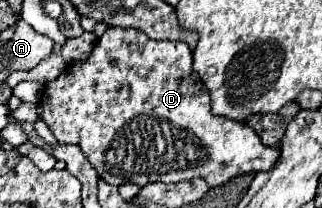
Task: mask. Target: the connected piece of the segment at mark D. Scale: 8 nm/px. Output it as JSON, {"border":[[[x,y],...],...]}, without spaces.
{"border":[[[105,31],[87,61],[83,63],[73,63],[67,65],[65,71],[51,81],[41,95],[41,119],[47,123],[47,127],[51,129],[51,133],[55,135],[55,139],[59,143],[73,143],[79,145],[81,151],[85,153],[85,157],[91,161],[91,165],[97,169],[99,177],[105,179],[109,185],[123,185],[123,183],[135,183],[135,185],[145,185],[151,181],[161,181],[161,183],[177,183],[177,181],[191,181],[195,177],[201,177],[209,187],[219,187],[225,181],[241,175],[241,173],[257,173],[257,171],[269,171],[277,159],[279,159],[279,147],[267,147],[261,143],[261,139],[257,137],[257,133],[245,125],[245,123],[237,123],[237,121],[229,121],[227,117],[217,117],[211,115],[211,107],[209,107],[209,93],[203,89],[201,81],[197,79],[197,75],[193,73],[193,55],[187,43],[181,41],[153,41],[149,39],[143,31]]]}

